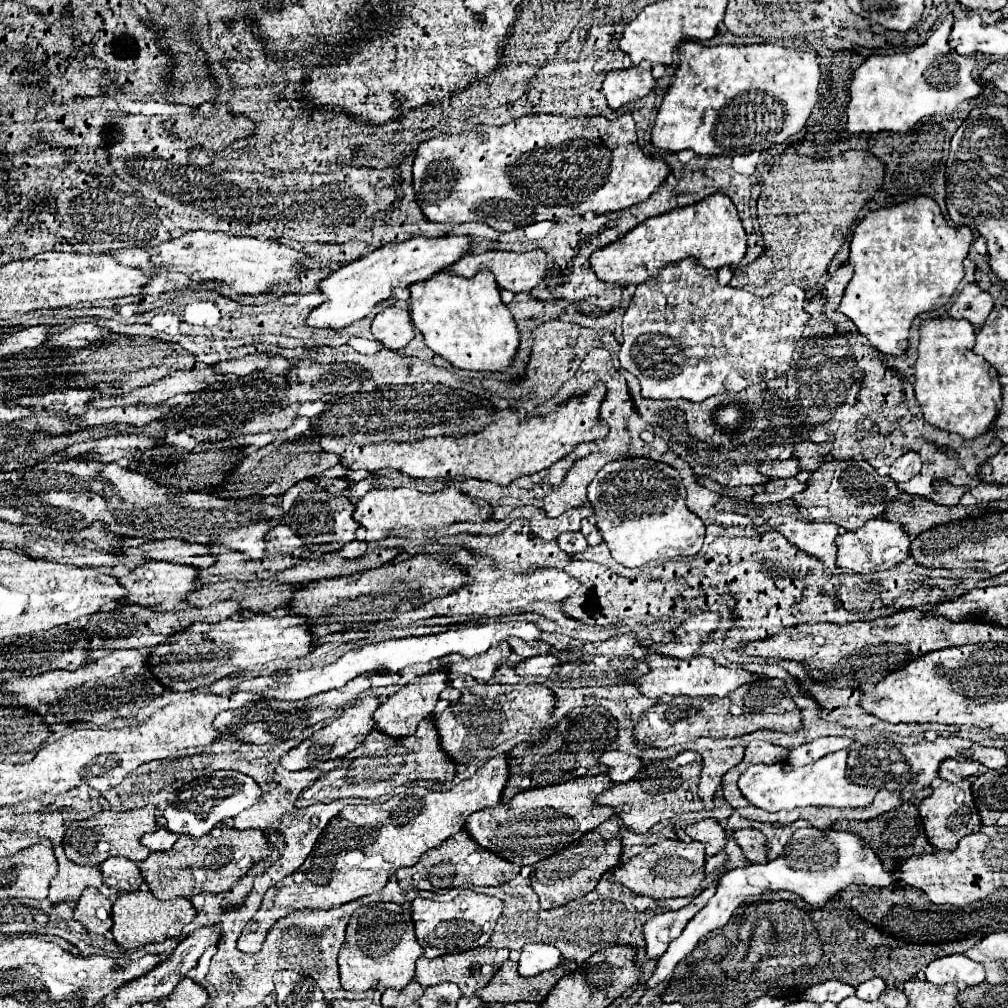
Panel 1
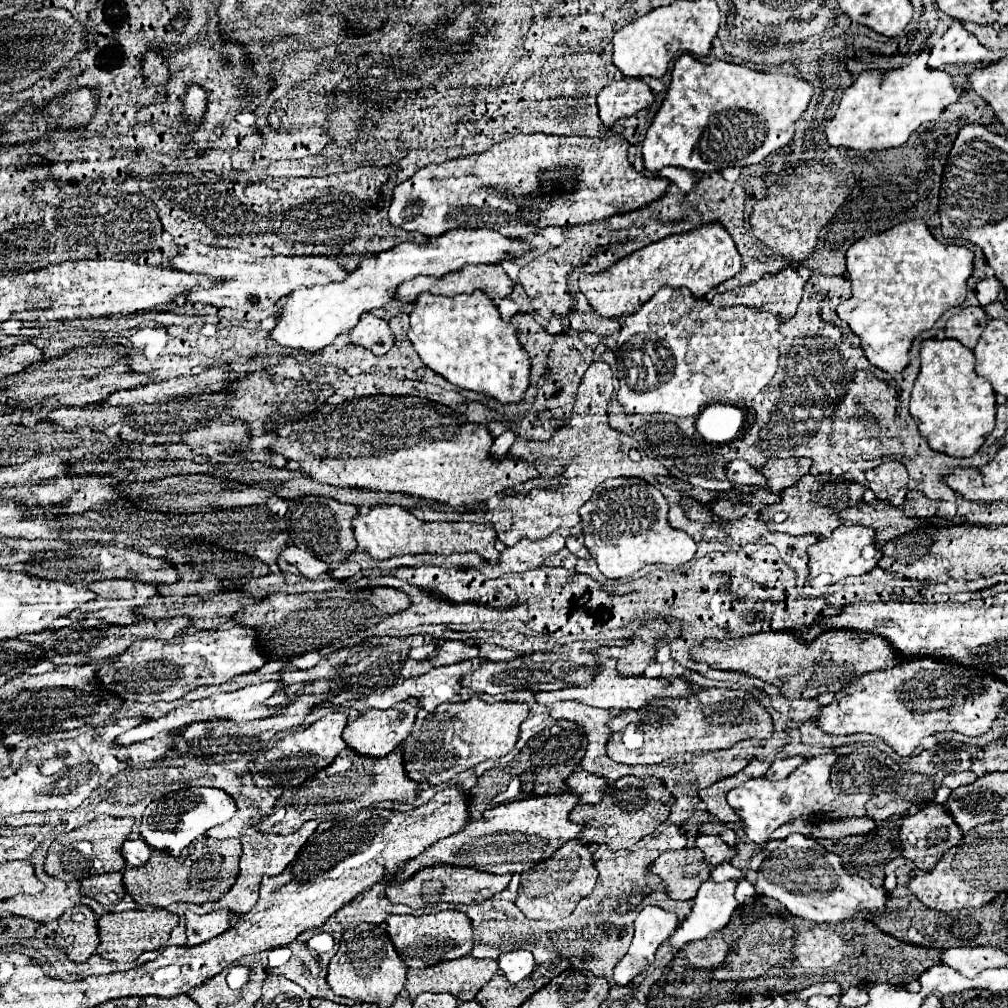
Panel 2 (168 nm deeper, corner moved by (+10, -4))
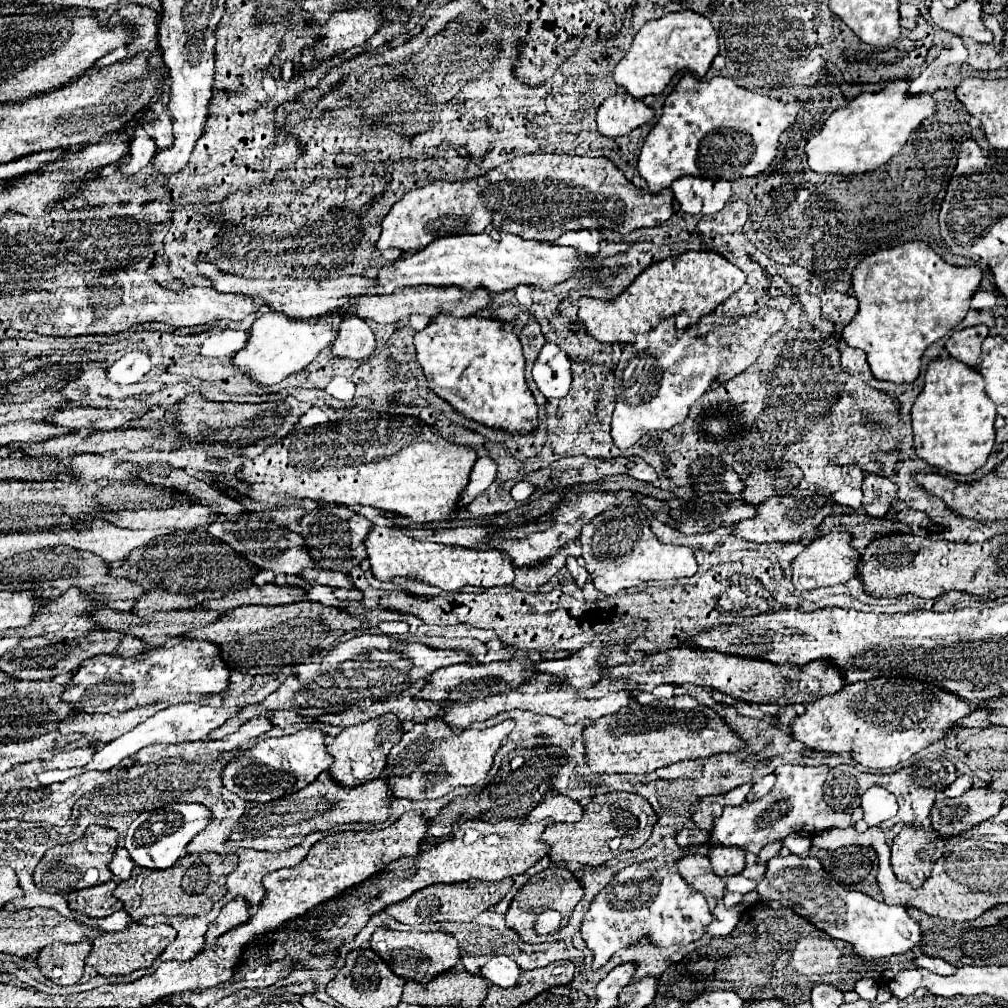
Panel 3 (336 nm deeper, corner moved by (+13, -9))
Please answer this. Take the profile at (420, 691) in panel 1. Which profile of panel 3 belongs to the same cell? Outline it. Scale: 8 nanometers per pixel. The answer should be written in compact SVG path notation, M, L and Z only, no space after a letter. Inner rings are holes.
M385 714L385 716L379 716L377 720L369 720L359 726L345 728L327 746L327 752L331 752L331 756L335 758L335 762L329 768L333 780L341 782L343 786L357 786L357 784L377 778L387 762L389 750L401 740L401 736L403 736L403 726L395 714Z

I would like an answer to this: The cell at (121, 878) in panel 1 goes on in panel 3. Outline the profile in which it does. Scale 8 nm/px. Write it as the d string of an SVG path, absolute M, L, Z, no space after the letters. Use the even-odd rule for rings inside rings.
M105 882L99 886L91 886L85 890L73 890L67 900L69 900L69 908L91 916L91 918L105 918L117 910L123 908L123 904L113 896L117 882Z

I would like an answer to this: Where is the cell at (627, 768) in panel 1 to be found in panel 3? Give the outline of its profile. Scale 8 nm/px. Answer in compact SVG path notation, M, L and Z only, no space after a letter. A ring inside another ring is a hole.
M549 794L535 810L527 816L531 822L551 818L551 822L577 822L583 818L583 806L563 794Z

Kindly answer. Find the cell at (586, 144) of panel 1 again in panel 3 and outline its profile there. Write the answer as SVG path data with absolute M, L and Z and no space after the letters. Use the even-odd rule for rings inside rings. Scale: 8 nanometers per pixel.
M523 154L515 156L509 162L485 172L483 176L459 182L435 180L427 186L407 192L399 202L395 202L389 214L383 220L383 230L377 240L377 248L399 248L403 252L421 250L441 236L453 234L479 234L487 228L501 232L511 232L527 240L553 242L563 232L583 230L583 228L611 228L621 234L627 234L635 228L659 226L667 222L673 214L673 192L665 188L657 194L651 194L643 188L637 188L625 178L625 174L609 158L587 158L587 156L569 156L569 154Z

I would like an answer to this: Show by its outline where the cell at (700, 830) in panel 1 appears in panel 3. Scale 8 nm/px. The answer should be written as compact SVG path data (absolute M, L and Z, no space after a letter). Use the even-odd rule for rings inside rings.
M733 846L709 848L707 858L711 860L713 872L717 876L721 876L721 878L739 874L743 870L743 866L745 866L745 852L741 848L733 848Z

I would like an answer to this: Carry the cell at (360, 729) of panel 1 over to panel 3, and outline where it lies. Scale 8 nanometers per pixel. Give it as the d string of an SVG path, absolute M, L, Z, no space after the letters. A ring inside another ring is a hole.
M305 728L283 738L263 740L257 746L245 750L241 756L237 756L233 762L225 766L223 786L235 792L243 800L265 804L305 788L331 764L333 764L333 758L327 752L325 732L315 728Z

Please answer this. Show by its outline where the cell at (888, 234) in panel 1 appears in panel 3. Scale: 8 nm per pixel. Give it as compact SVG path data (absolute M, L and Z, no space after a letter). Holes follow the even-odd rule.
M921 240L879 250L863 258L853 270L853 294L859 300L859 310L853 320L843 326L843 340L851 348L859 348L867 354L869 368L877 380L887 380L895 384L915 382L921 372L921 356L925 348L943 338L965 318L971 296L977 292L979 282L979 266L951 266L939 254L935 254L935 250L927 242Z

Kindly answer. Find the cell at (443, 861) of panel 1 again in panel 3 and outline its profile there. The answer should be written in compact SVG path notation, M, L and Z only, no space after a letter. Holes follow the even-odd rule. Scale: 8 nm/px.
M505 878L501 882L473 882L473 886L465 886L465 884L433 884L433 886L421 888L419 892L411 894L409 898L405 898L405 900L401 900L397 904L389 904L385 908L385 912L389 916L393 916L395 920L399 920L403 924L409 924L409 926L419 926L423 922L443 922L443 920L469 922L477 914L481 914L483 910L497 904L509 892L511 884L513 884L511 878Z

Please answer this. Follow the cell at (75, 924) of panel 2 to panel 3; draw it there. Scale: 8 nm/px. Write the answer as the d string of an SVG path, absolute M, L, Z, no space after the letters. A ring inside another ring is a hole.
M83 938L77 944L65 944L55 942L43 950L39 950L37 964L43 970L43 974L53 982L61 986L77 984L83 976L85 956L91 950L91 940Z

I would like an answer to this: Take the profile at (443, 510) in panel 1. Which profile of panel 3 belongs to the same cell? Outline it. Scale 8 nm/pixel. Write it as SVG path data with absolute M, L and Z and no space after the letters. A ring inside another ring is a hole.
M371 526L365 538L367 556L371 562L371 572L377 580L389 580L395 576L421 578L427 584L439 586L447 592L457 592L465 584L471 586L503 586L513 584L513 564L507 560L503 550L475 550L463 546L445 546L433 542L417 542L405 536L403 528L397 526Z

